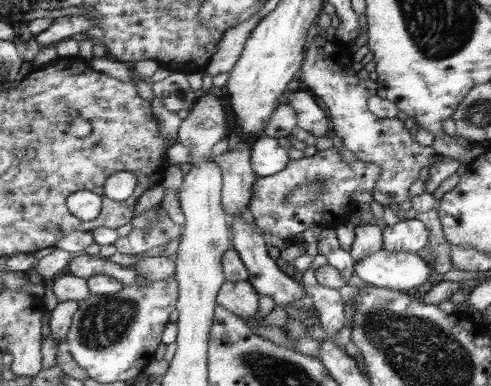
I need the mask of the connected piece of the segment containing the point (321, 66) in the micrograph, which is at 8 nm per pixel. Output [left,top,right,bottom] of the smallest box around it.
[300,28,435,206]

